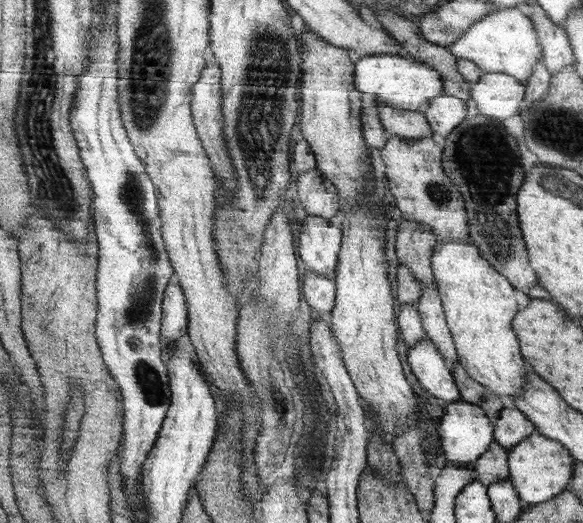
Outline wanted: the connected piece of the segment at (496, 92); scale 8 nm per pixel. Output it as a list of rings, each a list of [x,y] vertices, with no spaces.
[[[461,58],[457,60],[459,71],[472,85],[471,98],[477,104],[478,114],[488,114],[504,122],[520,114],[526,108],[526,88],[518,79],[503,73],[485,73],[478,64]]]

